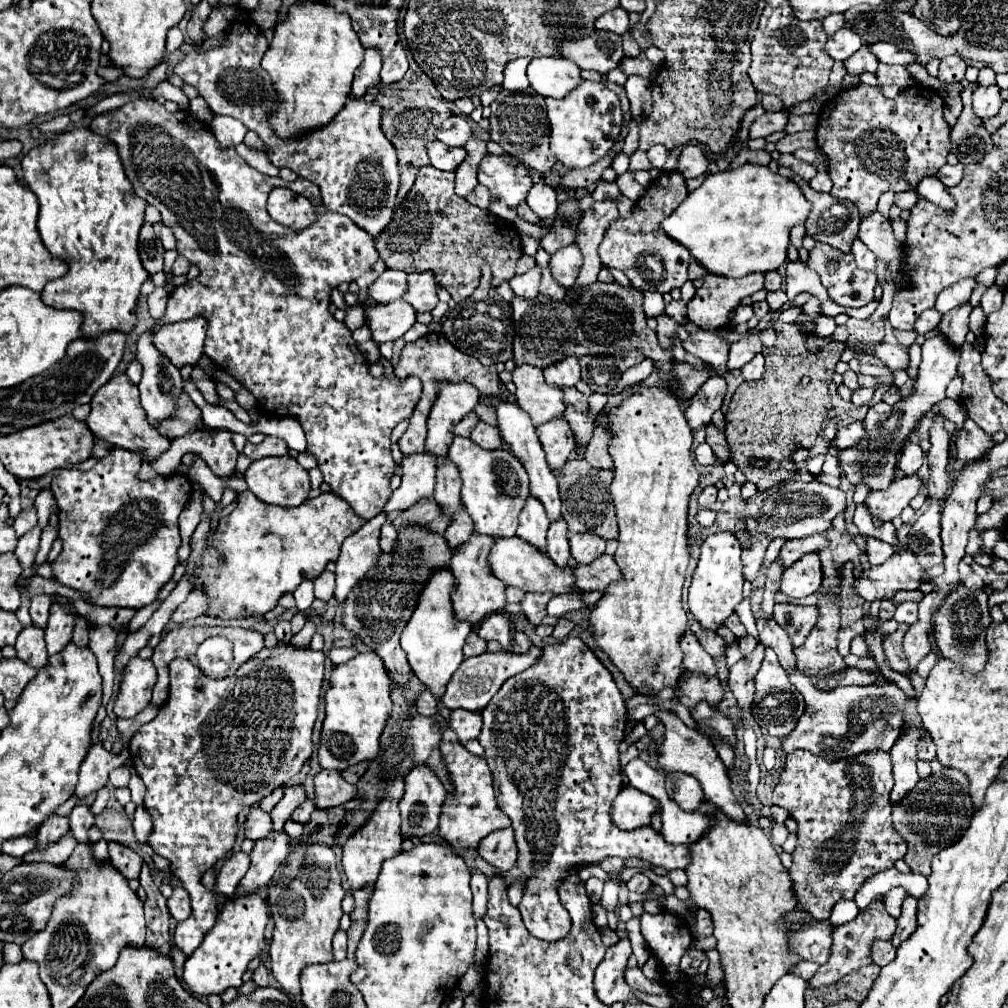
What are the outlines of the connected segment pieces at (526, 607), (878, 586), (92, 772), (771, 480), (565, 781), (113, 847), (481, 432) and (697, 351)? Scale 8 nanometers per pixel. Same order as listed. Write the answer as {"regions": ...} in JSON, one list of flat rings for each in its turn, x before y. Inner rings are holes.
{"regions":[[[528,593,522,599,521,610,535,628,542,623,542,619,547,615,546,606,551,598,550,593]],[[896,551,886,563,870,567,860,573,856,591,868,599,890,599,898,589,918,589,924,579,922,567,916,563,912,551]],[[96,741,90,745,86,759,80,765,80,777,76,785,76,795,82,799,90,795,92,791,98,791,108,783,108,773,120,765,124,765,130,759,128,749,122,749,118,755,112,751,106,751,102,741]],[[778,323,778,341,772,349,764,351,766,371,760,381,742,383,726,413,726,441,732,449,730,461,758,487,758,493,768,493,772,485,790,481,796,477,796,463,790,459,796,449,810,449,822,431,822,423,832,409,828,385,834,375,834,367,846,347,844,341,830,341,822,351,812,353,806,347,808,333,798,323],[786,351,806,351,804,355,790,355],[808,375,808,387,800,387,800,379],[750,457,764,459,766,465,756,469,750,465]],[[570,635,562,643,546,645,542,649,542,657,532,667,528,667,526,671,510,677,500,687,500,691,496,693,496,697,492,697,490,705,482,711,482,719,484,719,484,725,482,725,482,733,480,733,478,741,484,747,484,751,486,751,486,763,492,769,492,779,494,779,494,789,496,789,496,803,512,819,512,827,516,831,516,843,518,843,518,865,520,865,520,869,526,875,526,895,522,897,518,909,522,913,526,929,534,937,544,939,544,941,556,941,556,939,562,939,562,937,568,935,568,931,570,931,570,917,568,917,568,911,560,905,558,883,566,877,566,871,570,871,576,865,600,863,602,859,606,859,610,855,616,855,616,857,622,857,622,859,624,857,640,857,640,859,646,859,652,865,658,865,658,867,664,867,664,869,684,869,688,865,688,861,690,861,690,857,688,857,688,845,668,845,664,841,662,833,656,831,652,825,644,825,642,829,634,829,634,831,620,831,618,825,610,817,612,801,616,799,616,795,622,789,622,765,620,765,620,759,618,759,620,757,618,745,620,745,620,741,626,735,624,731,626,731,626,723,628,723,628,709,626,709,626,703,624,703,624,699,622,699,622,695,620,695,614,679,612,679,612,673,582,643,580,637,572,637]],[[108,843,108,853,110,853,110,861,112,865,128,879,134,879,140,875,140,855,132,849,128,849,126,845,120,845,120,843]],[[480,421,472,435,472,441,476,441,480,447,484,449,500,449,502,447,502,437,500,437,500,429,496,425,484,425,484,421]],[[712,331,692,333,684,341,684,349,686,349,686,353,692,353,694,357,712,365,718,375,728,373,728,367,726,367,726,363,728,363,728,341,724,341,716,333,712,333]]]}

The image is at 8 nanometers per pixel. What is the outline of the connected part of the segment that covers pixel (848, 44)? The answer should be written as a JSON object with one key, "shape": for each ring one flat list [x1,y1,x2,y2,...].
{"shape":[[842,27,842,29,838,29,834,35,830,35,830,39,828,39,828,43,826,43,828,55,830,55,832,59,836,59,836,61,846,61,846,59,852,57,852,53,856,53,860,47,862,47,860,37,858,37,854,31,846,29,846,27]]}

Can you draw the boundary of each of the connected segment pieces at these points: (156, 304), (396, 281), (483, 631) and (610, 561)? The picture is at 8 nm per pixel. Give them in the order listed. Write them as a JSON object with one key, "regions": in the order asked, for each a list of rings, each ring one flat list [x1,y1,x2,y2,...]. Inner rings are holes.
{"regions":[[[154,289,154,293,148,297,150,315,156,321,160,321,160,317,166,313,166,301,168,301,168,293,164,289]],[[386,269,376,283,370,285,370,297,376,303,388,303,394,299,400,299,404,295,404,289,408,289,408,275,400,271]],[[492,613,488,615,476,629,476,633,484,639,484,641,498,641,502,651,510,651,512,649,512,625,510,619,506,617,506,613]],[[608,553,600,555,590,565,576,565,576,587,580,591,604,591,616,579,620,579,620,567]]]}

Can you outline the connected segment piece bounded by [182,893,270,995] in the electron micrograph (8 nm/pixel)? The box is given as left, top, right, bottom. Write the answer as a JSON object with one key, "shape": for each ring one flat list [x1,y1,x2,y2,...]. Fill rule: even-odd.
{"shape":[[248,893,244,897,230,897,218,913,216,925,206,933,200,947,186,959,184,983,196,995,222,993,228,987,240,987,242,975,248,963,258,957,264,947,264,929,270,917,266,899,260,893]]}

